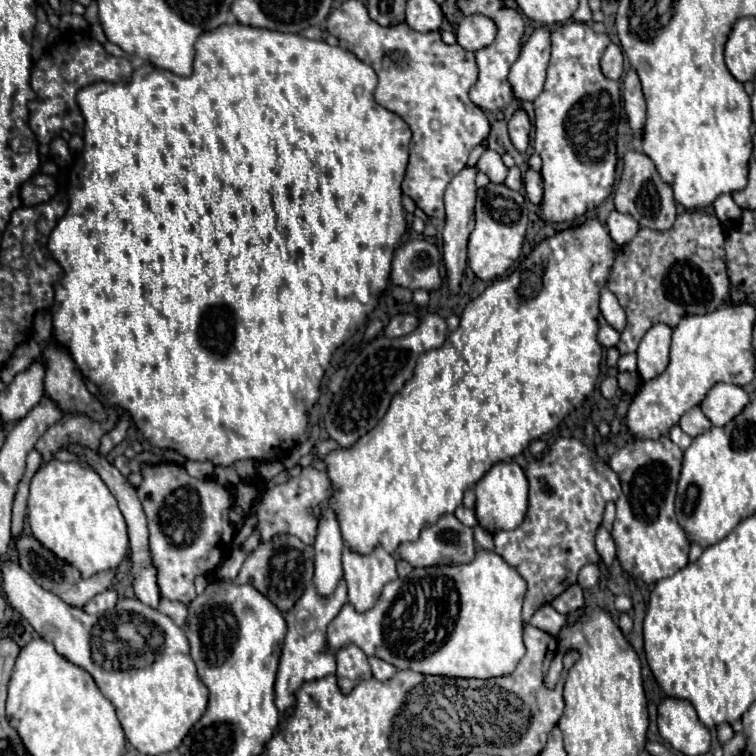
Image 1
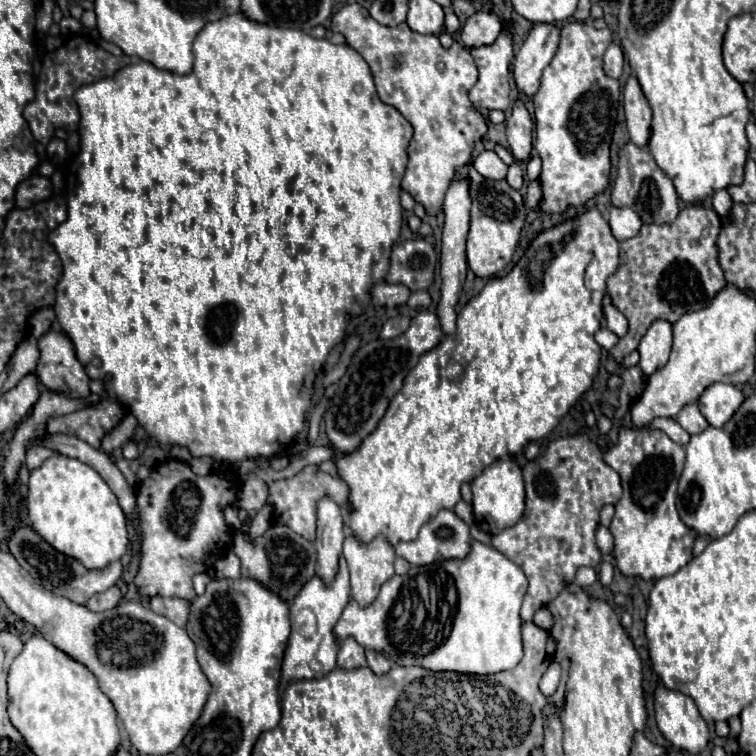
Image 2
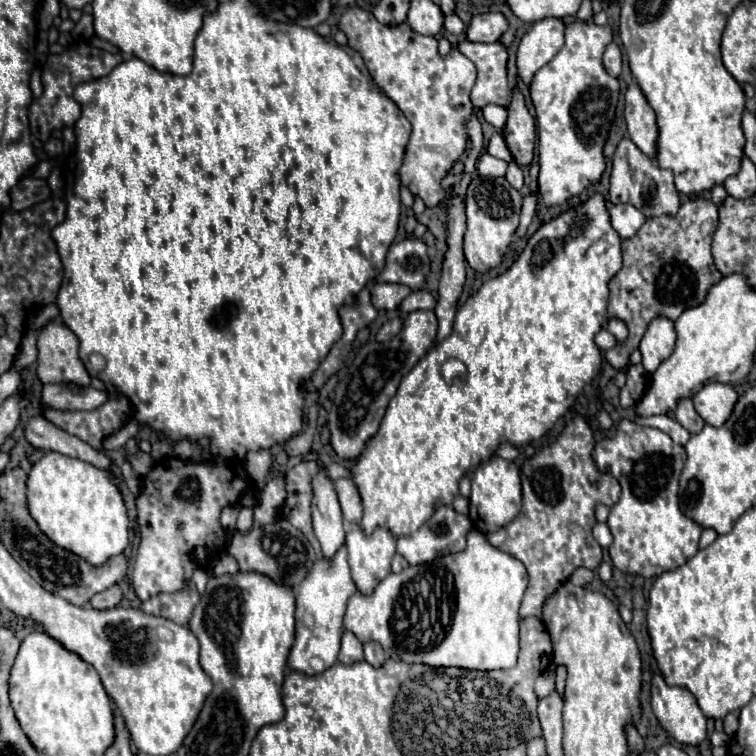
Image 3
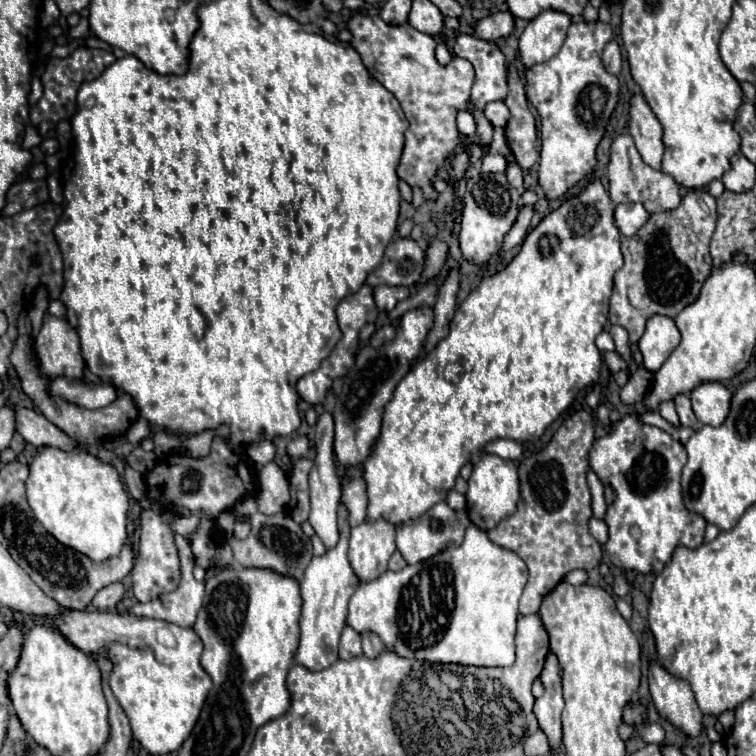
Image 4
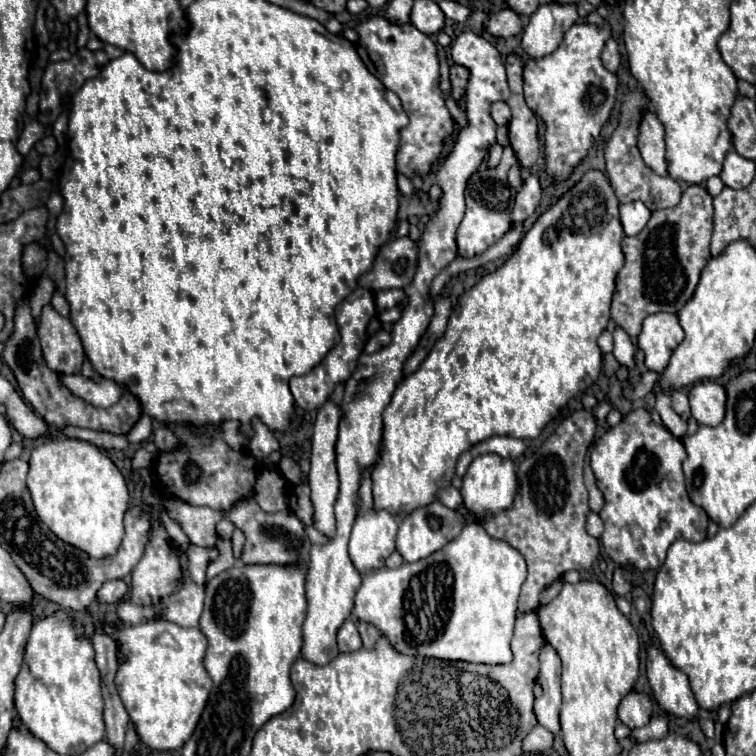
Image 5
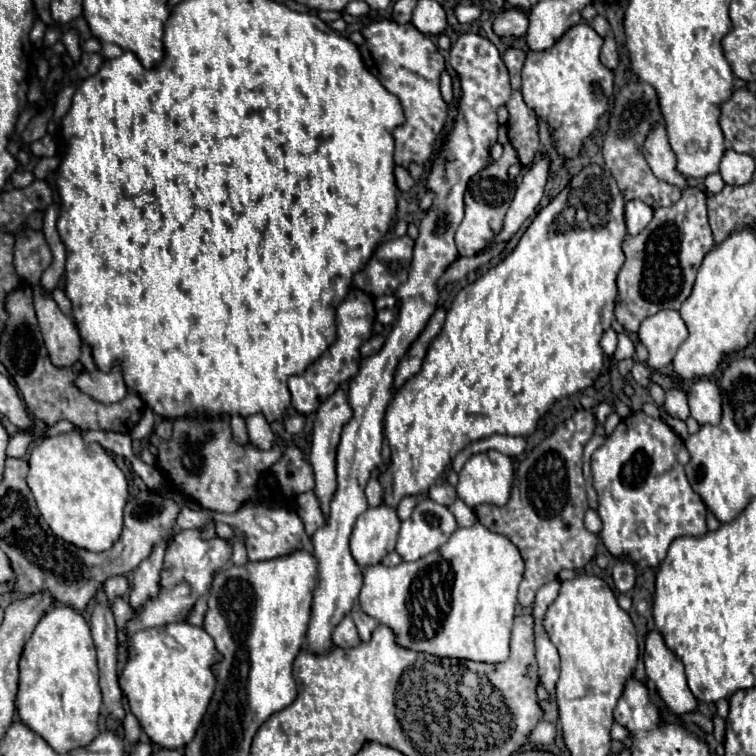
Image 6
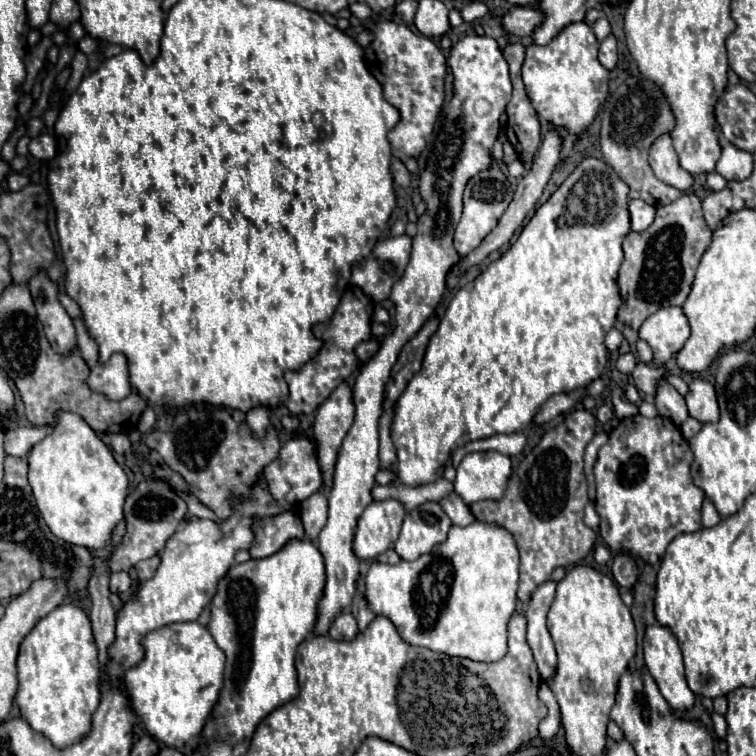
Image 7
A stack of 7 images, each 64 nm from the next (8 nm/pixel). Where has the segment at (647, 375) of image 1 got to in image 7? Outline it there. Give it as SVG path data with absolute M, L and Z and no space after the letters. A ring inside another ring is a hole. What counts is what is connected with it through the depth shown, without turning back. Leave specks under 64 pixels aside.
M660 308L640 328L640 338L650 344L656 366L668 362L684 346L688 336L690 326L682 308Z

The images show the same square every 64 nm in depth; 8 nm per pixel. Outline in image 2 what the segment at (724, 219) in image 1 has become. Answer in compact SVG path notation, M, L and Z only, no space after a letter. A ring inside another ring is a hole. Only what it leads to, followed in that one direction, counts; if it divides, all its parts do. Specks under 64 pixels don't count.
M720 190L720 192L716 192L716 194L712 196L712 206L714 206L714 210L718 212L718 216L720 216L722 220L730 216L732 204L734 204L734 202L732 202L728 190Z

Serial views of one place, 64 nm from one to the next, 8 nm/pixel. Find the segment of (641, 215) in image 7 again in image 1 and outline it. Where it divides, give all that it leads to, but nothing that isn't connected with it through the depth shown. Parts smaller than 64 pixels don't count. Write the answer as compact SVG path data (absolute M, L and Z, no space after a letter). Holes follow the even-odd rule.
M616 210L610 212L606 224L608 224L610 238L612 238L618 246L630 242L630 240L636 236L636 232L640 230L640 226L636 224L636 220L632 220L632 216L624 216L624 214L616 212Z

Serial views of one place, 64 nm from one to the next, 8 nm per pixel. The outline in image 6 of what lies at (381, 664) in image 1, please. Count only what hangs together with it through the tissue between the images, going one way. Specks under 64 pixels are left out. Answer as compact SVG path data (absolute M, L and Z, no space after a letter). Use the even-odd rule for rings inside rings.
M358 604L352 608L350 616L352 616L352 620L356 622L356 628L358 628L360 638L362 638L364 642L368 642L368 640L372 638L372 632L376 630L378 622L376 622L376 620L372 620L370 616L364 616L364 612L360 612L360 606L358 606Z

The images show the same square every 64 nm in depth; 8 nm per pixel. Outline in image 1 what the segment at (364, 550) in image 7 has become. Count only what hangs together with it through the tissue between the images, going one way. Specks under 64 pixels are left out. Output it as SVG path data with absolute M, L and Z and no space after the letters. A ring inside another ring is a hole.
M344 548L342 568L348 586L348 604L352 604L356 612L366 612L372 608L382 588L398 578L394 556L382 548L376 548L368 556L360 556L350 548Z

